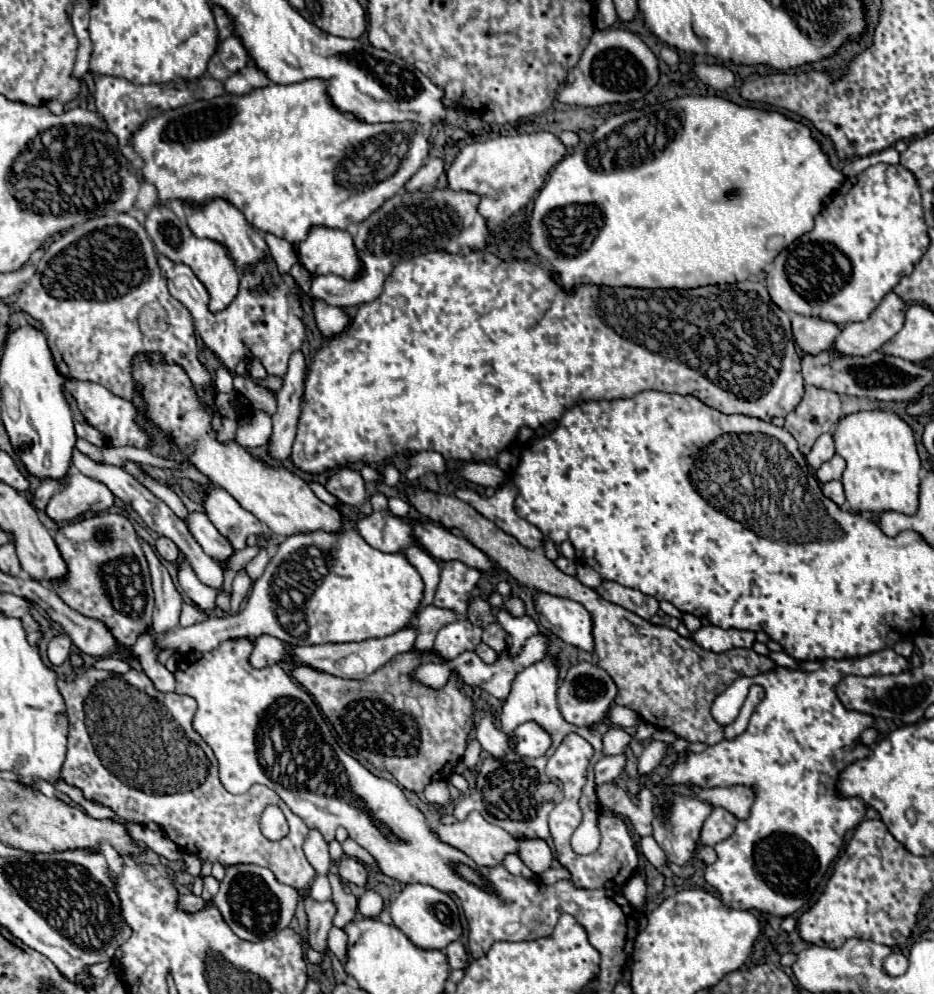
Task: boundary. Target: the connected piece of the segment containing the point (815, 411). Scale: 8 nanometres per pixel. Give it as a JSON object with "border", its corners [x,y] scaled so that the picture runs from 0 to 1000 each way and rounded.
{"border":[[[862,388],[862,398],[855,408],[840,419],[840,433],[849,437],[855,447],[858,457],[866,457],[873,443],[892,433],[892,427],[900,421],[900,402],[898,396]]]}

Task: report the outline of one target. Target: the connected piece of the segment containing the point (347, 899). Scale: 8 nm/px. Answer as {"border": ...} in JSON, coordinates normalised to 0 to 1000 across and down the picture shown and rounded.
{"border":[[[352,879],[352,887],[354,887],[354,895],[357,895],[357,907],[361,911],[361,920],[357,924],[357,930],[361,934],[367,934],[382,920],[382,903],[367,897],[367,889],[361,879]]]}

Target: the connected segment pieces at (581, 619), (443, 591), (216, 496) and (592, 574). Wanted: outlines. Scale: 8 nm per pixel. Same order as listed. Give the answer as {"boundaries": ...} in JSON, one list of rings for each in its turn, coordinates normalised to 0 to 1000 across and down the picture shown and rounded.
{"boundaries":[[[[577,596],[573,602],[573,614],[577,628],[581,628],[590,638],[631,658],[637,656],[635,622],[620,606]]],[[[491,563],[474,565],[472,569],[472,586],[466,596],[466,610],[481,610],[489,618],[500,618],[500,602],[504,594],[511,590],[515,581],[515,573],[504,571]]],[[[232,489],[219,491],[217,513],[234,537],[245,543],[252,555],[264,549],[267,537],[284,539],[284,529],[269,515],[258,511],[258,507],[254,507],[247,497]]],[[[618,567],[618,577],[616,577],[616,581],[618,581],[622,588],[631,590],[631,592],[639,592],[639,590],[646,586],[643,579],[641,579],[635,571],[631,571],[628,567]]]]}

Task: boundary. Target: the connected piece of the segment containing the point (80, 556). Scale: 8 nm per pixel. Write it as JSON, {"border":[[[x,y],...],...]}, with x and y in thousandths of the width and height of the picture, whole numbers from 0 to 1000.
{"border":[[[121,515],[102,517],[102,519],[93,519],[82,525],[74,525],[65,529],[57,543],[72,569],[72,577],[67,581],[55,584],[55,590],[61,596],[61,600],[85,618],[108,624],[117,632],[117,636],[123,640],[123,644],[136,650],[142,650],[145,644],[162,632],[164,594],[162,594],[160,569],[157,569],[155,557],[151,555],[151,543],[145,531],[140,529],[140,525],[132,517],[121,517]]]}

